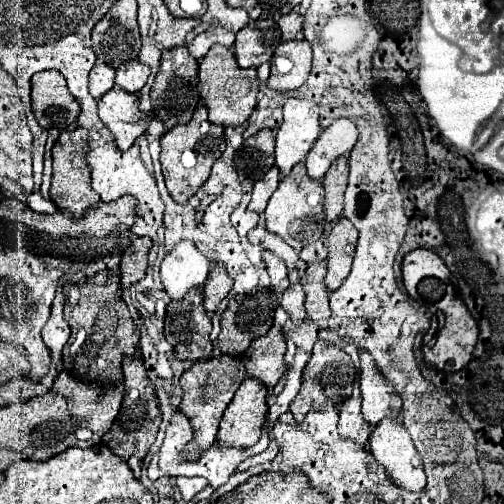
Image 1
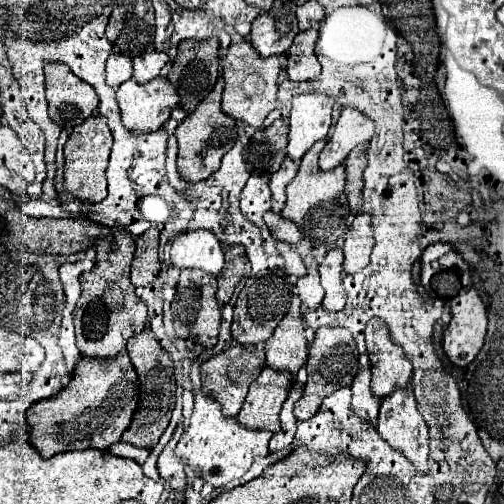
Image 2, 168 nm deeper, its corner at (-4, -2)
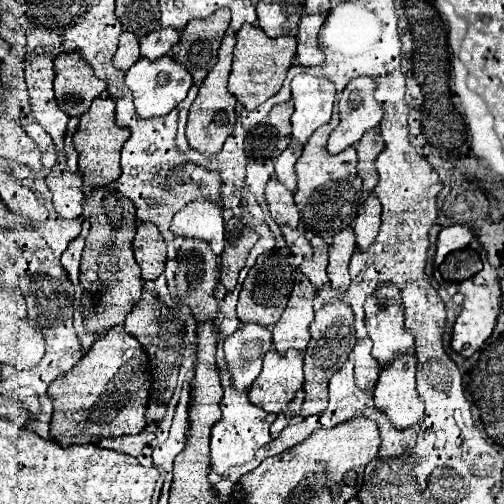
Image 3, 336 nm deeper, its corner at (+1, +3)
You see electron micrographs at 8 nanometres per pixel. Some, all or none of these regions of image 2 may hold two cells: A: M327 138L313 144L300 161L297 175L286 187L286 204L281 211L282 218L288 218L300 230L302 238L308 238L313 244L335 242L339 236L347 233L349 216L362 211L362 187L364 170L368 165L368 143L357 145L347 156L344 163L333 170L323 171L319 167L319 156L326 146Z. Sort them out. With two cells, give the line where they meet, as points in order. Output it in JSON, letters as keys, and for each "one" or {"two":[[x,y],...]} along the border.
{"A":{"two":[[344,162],[344,188],[349,209],[353,215]]}}

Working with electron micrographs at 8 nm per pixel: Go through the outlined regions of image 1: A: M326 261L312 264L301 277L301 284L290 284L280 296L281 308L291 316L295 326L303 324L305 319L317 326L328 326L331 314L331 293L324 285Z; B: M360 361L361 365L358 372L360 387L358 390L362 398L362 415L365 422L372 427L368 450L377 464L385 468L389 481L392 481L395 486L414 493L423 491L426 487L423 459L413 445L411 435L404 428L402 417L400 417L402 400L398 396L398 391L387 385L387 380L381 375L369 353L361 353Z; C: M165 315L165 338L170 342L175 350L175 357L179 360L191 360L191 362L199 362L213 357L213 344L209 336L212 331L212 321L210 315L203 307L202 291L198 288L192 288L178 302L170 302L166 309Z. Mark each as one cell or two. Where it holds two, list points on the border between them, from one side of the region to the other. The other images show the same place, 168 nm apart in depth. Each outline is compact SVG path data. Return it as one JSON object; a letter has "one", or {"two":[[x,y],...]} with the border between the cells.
{"A":{"two":[[302,284],[305,296],[303,304],[306,318]]},"B":{"two":[[399,417],[385,417],[372,427]]},"C":"one"}

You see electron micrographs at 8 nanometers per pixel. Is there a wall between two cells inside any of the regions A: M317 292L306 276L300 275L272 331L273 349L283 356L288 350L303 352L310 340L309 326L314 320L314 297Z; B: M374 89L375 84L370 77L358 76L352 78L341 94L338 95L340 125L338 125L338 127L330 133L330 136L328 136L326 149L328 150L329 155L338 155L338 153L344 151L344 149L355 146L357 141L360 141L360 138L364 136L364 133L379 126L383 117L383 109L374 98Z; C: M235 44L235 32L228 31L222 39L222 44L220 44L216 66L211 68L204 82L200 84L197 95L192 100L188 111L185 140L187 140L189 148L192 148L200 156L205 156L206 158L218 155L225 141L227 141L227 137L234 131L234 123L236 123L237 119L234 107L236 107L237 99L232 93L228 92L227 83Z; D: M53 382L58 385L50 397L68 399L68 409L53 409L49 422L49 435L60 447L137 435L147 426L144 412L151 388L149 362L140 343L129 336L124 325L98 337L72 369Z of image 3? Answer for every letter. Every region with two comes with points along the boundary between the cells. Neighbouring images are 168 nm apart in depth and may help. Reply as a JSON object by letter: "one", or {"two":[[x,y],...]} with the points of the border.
{"A":"one","B":"one","C":"one","D":"one"}

